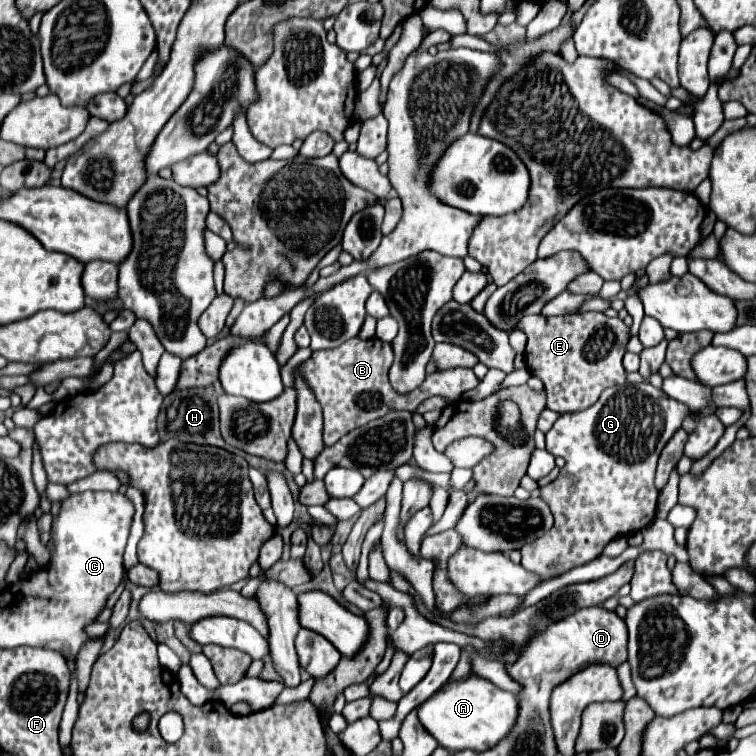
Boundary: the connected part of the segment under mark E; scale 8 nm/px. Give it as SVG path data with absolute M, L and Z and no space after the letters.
M594 311L560 317L528 315L518 323L518 327L528 335L524 353L526 365L546 387L548 409L560 415L582 411L594 405L606 387L626 383L622 357L626 353L626 343L630 341L630 327L620 317L612 319Z

